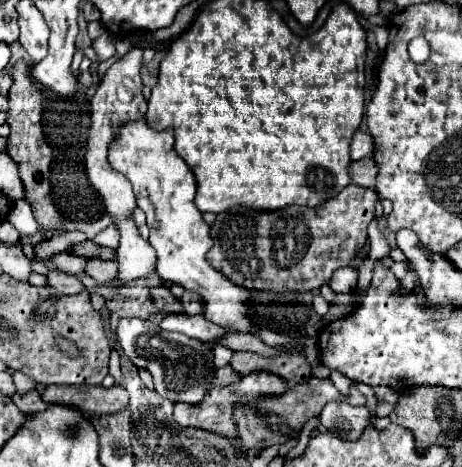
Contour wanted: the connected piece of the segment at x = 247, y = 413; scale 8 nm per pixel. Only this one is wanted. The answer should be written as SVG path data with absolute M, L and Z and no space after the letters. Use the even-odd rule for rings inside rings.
M310 377L304 383L298 383L298 389L286 391L284 395L264 395L258 397L256 401L252 401L250 405L242 405L236 403L234 407L234 421L236 421L236 431L238 431L238 439L242 441L242 445L246 449L252 449L258 445L258 441L266 441L266 445L278 445L278 443L286 443L290 437L294 437L302 425L312 419L318 417L322 407L328 401L346 401L350 405L364 405L366 397L352 387L348 391L348 395L342 395L334 383L330 379L320 379L320 377ZM310 391L310 393L308 393Z

